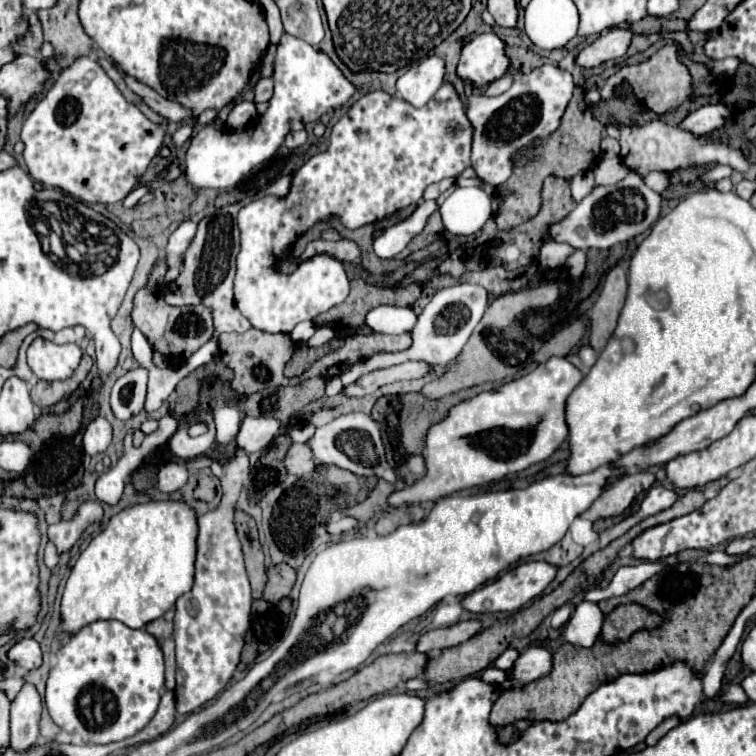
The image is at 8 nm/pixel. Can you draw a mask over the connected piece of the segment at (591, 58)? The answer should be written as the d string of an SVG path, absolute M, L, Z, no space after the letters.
M612 28L606 34L598 36L592 44L584 46L576 56L576 64L580 64L582 68L594 68L594 66L600 66L606 60L620 58L620 56L626 54L630 40L632 40L630 30Z

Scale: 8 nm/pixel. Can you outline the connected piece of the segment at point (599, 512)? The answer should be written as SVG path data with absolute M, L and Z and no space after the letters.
M638 472L632 476L624 476L624 478L616 480L610 488L606 488L602 492L602 496L582 514L582 518L594 522L598 518L622 514L632 504L632 500L640 492L648 490L652 484L654 484L652 472Z

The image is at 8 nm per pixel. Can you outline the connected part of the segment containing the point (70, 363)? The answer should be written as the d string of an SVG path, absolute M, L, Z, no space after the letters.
M36 338L28 348L28 366L40 380L66 380L78 368L82 350L76 344L54 344Z

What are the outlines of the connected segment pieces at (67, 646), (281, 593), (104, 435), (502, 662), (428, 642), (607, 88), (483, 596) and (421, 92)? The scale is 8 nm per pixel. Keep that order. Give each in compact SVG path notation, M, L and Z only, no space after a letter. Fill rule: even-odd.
M96 620L88 626L84 626L78 634L74 636L68 636L64 640L64 644L60 646L58 654L56 654L56 664L54 668L50 670L50 676L48 676L48 682L46 682L46 708L52 716L52 720L68 734L76 734L82 742L86 744L110 744L110 742L118 742L118 740L124 740L124 738L130 738L134 736L136 732L140 732L150 720L152 716L156 714L156 708L158 708L158 702L160 702L160 696L164 692L164 656L162 656L162 650L156 642L156 638L152 638L152 634L148 634L144 628L140 630L132 630L128 628L126 624L118 622L118 620ZM100 706L100 718L94 718L94 708Z
M276 564L268 568L268 582L264 588L264 600L278 602L290 594L296 582L296 572L288 564Z
M94 418L84 430L84 452L94 456L108 448L112 442L112 426L106 418Z
M509 646L494 662L494 666L500 670L507 671L510 669L517 658L519 657L519 653L516 649Z
M478 620L458 622L448 628L430 630L426 634L422 634L420 640L416 642L416 652L430 654L430 652L440 652L440 650L452 648L452 646L458 646L458 644L466 642L468 638L472 638L474 634L478 634L480 630L482 630L482 624Z
M666 44L662 46L650 60L636 64L636 66L622 66L614 76L610 76L604 84L604 88L600 90L602 98L612 96L614 88L620 86L622 82L628 82L632 86L634 96L638 98L638 102L646 104L650 110L654 110L656 114L666 114L676 110L682 102L686 102L692 94L694 94L694 86L692 86L692 76L686 68L686 64L680 62L678 58L678 48L676 44Z
M526 562L526 564L516 566L516 568L506 570L496 580L480 586L472 594L466 594L460 604L466 612L472 612L472 614L494 614L494 612L520 610L530 600L540 596L544 592L544 588L554 580L554 576L556 576L556 566L546 564L546 562Z
M428 56L418 66L412 66L396 82L398 96L412 106L424 106L440 88L444 80L444 60L440 56Z

